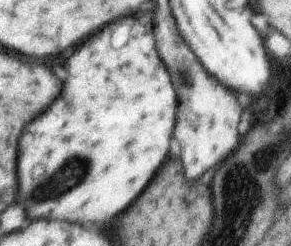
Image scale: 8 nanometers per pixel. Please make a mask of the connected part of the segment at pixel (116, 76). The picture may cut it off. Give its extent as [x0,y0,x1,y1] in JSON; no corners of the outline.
[20,16,178,228]

